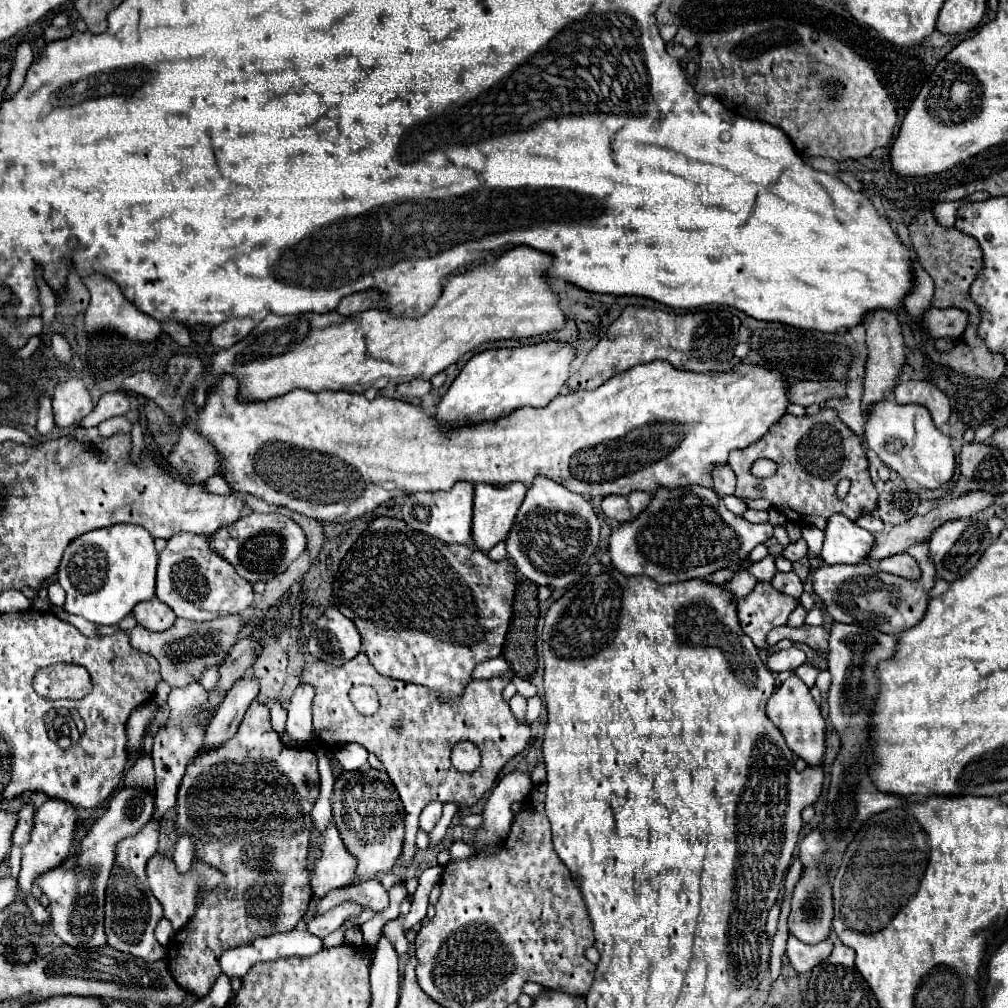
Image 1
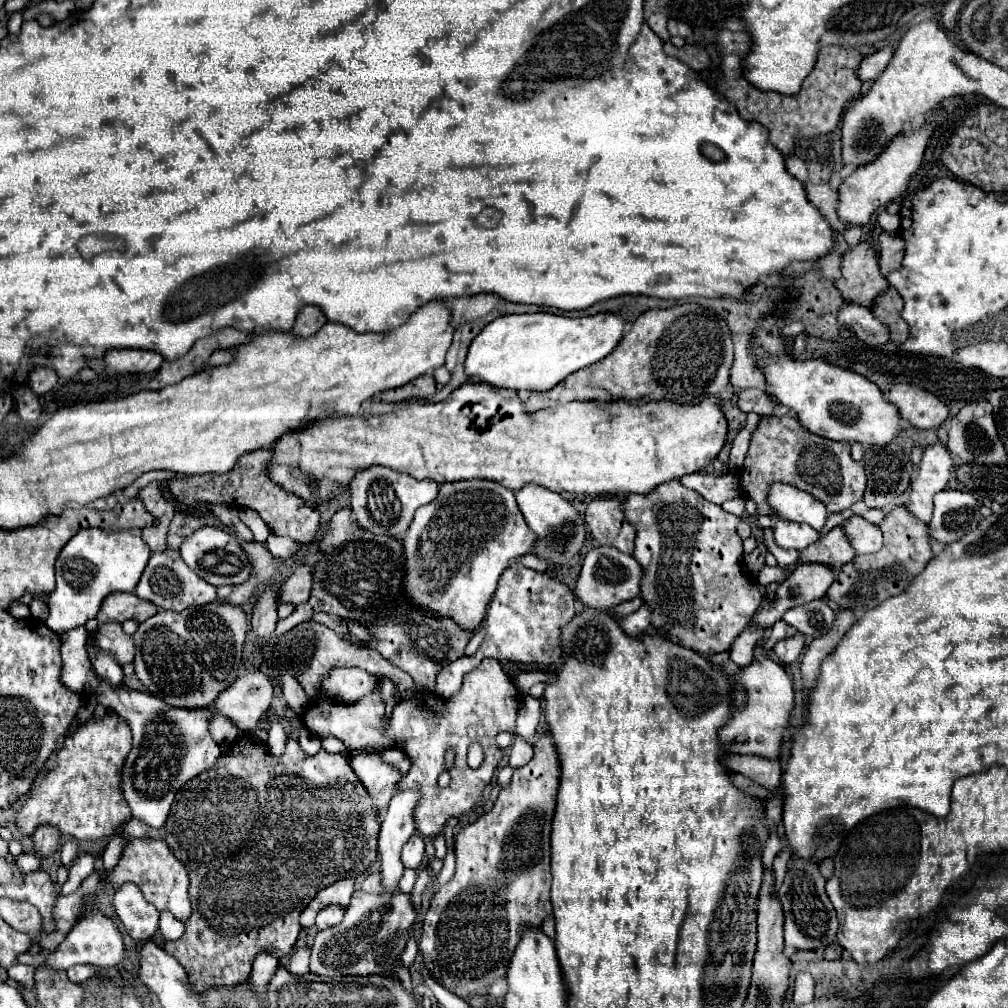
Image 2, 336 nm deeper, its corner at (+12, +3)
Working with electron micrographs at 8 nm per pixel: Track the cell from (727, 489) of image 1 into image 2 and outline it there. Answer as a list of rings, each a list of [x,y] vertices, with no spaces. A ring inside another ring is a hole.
[[[894,508],[890,510],[888,518],[880,524],[880,530],[884,534],[884,548],[876,554],[860,554],[852,562],[844,564],[844,568],[838,572],[838,576],[832,582],[828,598],[836,602],[840,608],[846,608],[856,614],[862,614],[878,604],[882,604],[892,594],[900,594],[908,582],[926,568],[926,564],[932,558],[932,550],[928,544],[928,526],[914,518],[906,508]]]

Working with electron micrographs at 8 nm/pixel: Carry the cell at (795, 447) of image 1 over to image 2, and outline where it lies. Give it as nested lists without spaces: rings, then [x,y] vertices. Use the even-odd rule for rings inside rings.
[[[770,416],[770,418],[762,418],[762,420],[760,420],[760,426],[758,426],[758,430],[756,430],[754,436],[752,436],[752,444],[750,444],[748,456],[746,456],[746,460],[744,460],[744,466],[738,470],[738,476],[740,476],[740,484],[742,484],[740,488],[742,488],[742,492],[748,494],[748,496],[758,504],[758,512],[760,512],[760,514],[768,514],[768,516],[774,516],[774,514],[770,514],[772,510],[770,510],[770,506],[766,504],[766,494],[768,494],[770,484],[776,482],[776,480],[782,480],[782,482],[786,482],[786,484],[792,484],[792,486],[796,486],[796,488],[800,488],[800,490],[812,494],[812,496],[818,498],[818,500],[820,500],[830,512],[842,512],[842,510],[850,508],[854,502],[862,500],[862,496],[864,496],[864,488],[866,488],[866,472],[864,472],[864,466],[862,466],[862,462],[854,462],[854,460],[850,458],[850,444],[848,444],[848,442],[834,442],[834,440],[828,440],[828,438],[816,436],[816,434],[812,434],[812,432],[800,428],[800,422],[798,422],[796,418],[792,418],[792,416]]]

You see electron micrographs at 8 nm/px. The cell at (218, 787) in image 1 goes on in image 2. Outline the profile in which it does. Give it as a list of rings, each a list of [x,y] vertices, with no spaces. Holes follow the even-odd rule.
[[[244,734],[208,772],[176,794],[166,830],[166,844],[190,874],[192,914],[184,922],[182,938],[166,942],[164,950],[184,966],[194,988],[236,986],[250,978],[252,962],[260,952],[272,952],[276,958],[292,954],[300,934],[300,912],[322,888],[342,878],[356,878],[374,864],[380,812],[372,808],[344,754],[320,750],[308,756],[290,738],[286,752],[274,758],[264,744]]]

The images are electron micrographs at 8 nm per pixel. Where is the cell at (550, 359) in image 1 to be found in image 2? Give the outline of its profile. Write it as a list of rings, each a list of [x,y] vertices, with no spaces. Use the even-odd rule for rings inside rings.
[[[612,312],[584,318],[564,318],[554,314],[500,316],[486,324],[474,338],[464,364],[466,374],[474,382],[488,382],[498,388],[544,392],[554,388],[568,374],[606,358],[624,336],[624,326],[626,320]]]

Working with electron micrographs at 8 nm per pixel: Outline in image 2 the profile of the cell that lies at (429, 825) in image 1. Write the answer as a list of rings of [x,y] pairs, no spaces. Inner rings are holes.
[[[414,834],[402,848],[402,864],[404,868],[416,870],[422,864],[422,858],[424,858],[424,842]]]

